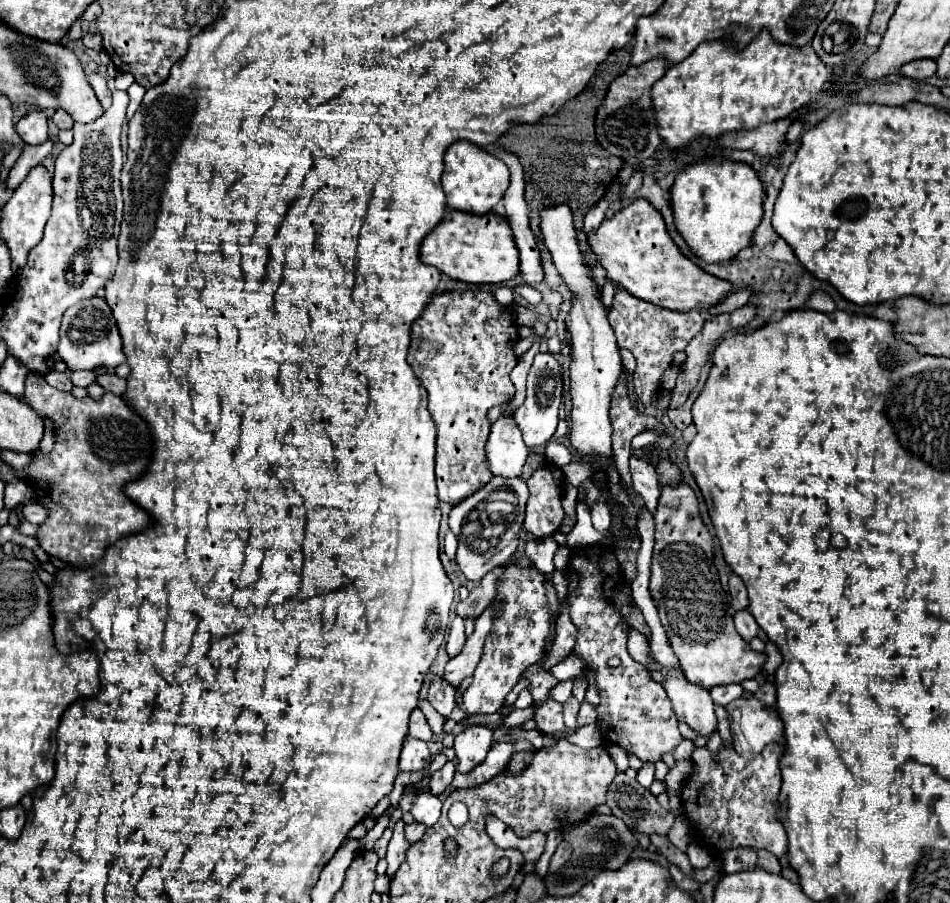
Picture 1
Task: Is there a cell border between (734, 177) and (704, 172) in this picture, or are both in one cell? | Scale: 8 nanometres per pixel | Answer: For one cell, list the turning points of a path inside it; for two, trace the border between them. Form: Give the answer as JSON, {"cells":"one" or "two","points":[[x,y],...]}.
{"cells":"one","points":[[737,178],[722,191]]}

